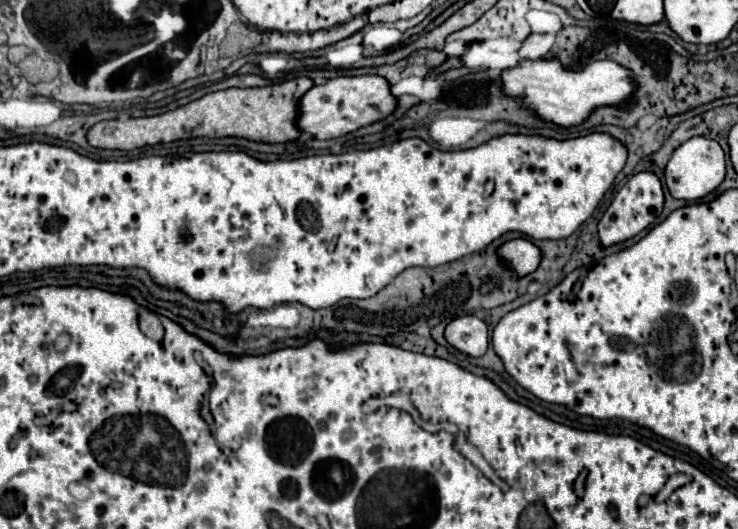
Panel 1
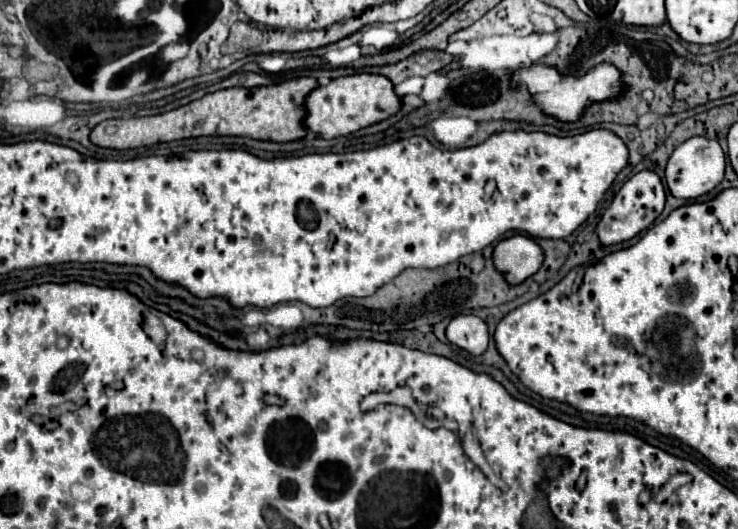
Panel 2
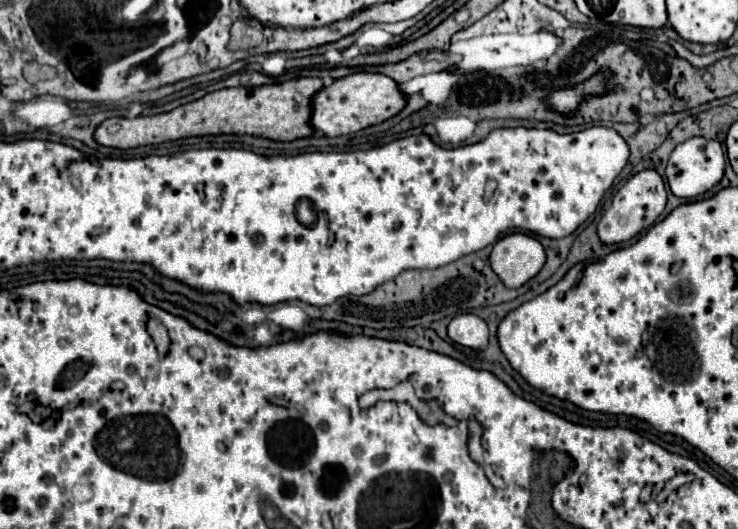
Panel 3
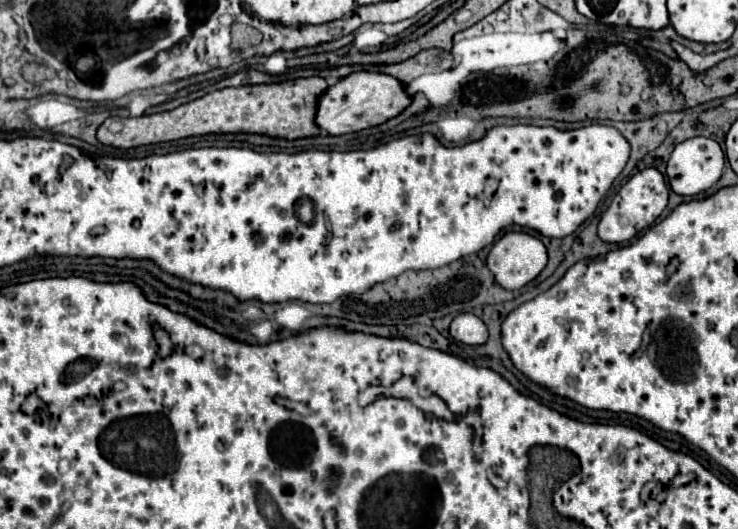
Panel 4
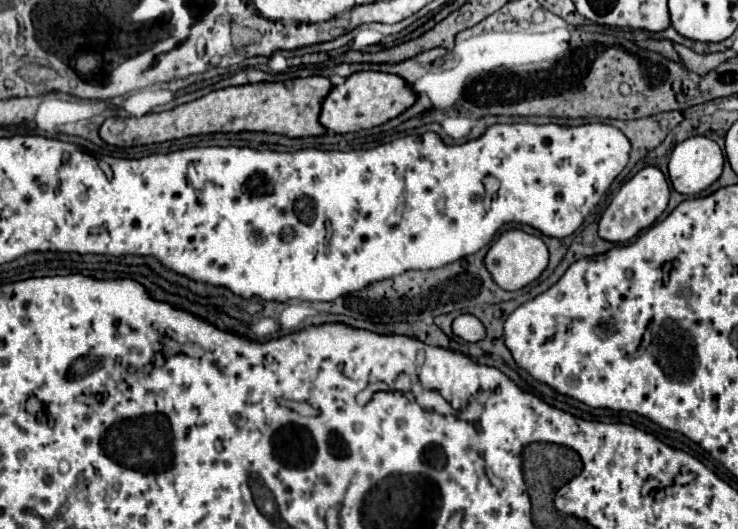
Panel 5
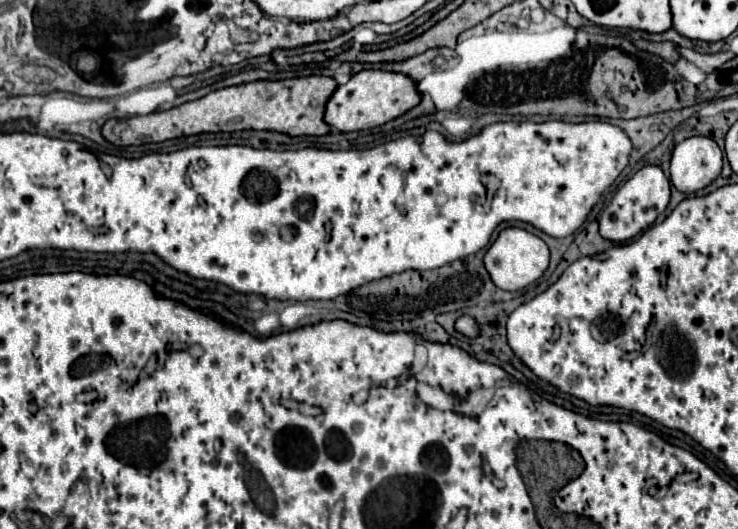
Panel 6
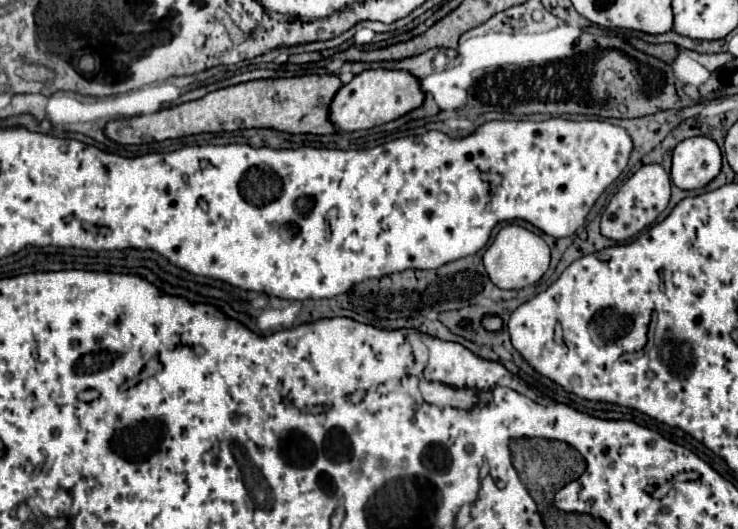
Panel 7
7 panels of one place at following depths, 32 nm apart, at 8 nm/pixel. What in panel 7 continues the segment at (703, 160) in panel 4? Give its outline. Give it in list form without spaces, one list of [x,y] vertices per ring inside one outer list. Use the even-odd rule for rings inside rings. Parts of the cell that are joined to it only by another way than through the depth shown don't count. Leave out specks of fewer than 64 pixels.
[[[694,136],[674,148],[670,178],[680,190],[698,190],[714,180],[720,168],[722,152],[718,144],[706,136]]]

